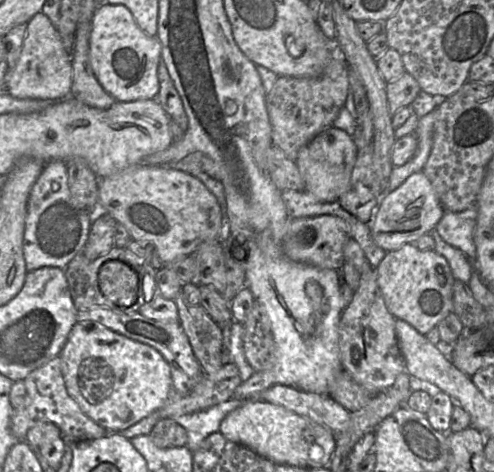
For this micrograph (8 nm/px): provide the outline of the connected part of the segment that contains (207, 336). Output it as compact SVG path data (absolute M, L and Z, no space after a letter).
M181 292L174 299L179 321L204 374L213 374L230 363L223 345L222 329L201 306L188 303Z

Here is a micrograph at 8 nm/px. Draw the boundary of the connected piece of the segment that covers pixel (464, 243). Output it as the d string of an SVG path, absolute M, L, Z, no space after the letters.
M477 204L460 212L445 210L436 225L436 230L441 238L449 245L461 250L472 261L476 260L477 255L473 237L477 216Z

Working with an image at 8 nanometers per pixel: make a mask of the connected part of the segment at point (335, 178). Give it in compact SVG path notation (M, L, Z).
M329 127L318 134L299 150L295 160L305 180L306 191L321 201L337 201L349 189L357 153L352 137L344 130Z

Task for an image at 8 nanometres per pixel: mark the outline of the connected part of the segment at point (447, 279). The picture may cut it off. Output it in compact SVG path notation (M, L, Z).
M413 244L387 251L377 266L377 283L389 312L425 335L451 311L454 277L449 263L434 250L422 251Z

